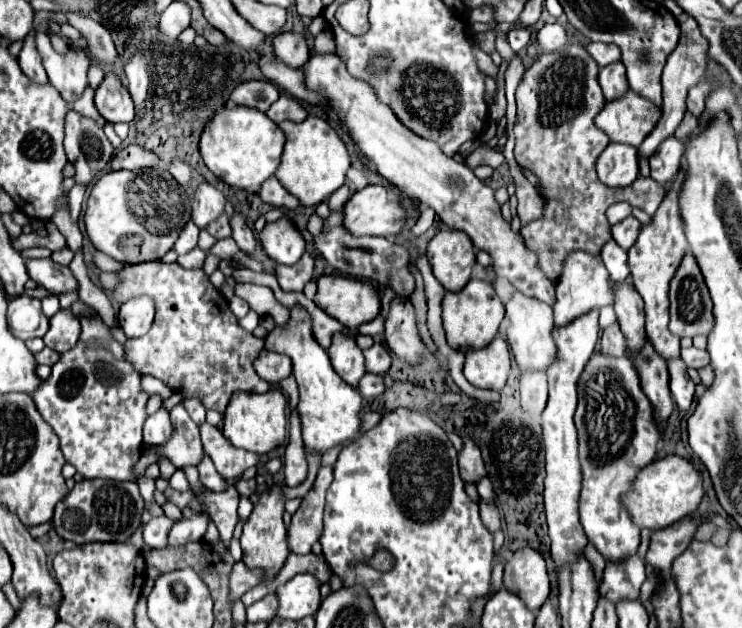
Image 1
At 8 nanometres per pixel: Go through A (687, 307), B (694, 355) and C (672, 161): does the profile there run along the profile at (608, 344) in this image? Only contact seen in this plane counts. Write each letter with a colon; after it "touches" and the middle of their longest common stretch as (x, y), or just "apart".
A: apart
B: apart
C: apart

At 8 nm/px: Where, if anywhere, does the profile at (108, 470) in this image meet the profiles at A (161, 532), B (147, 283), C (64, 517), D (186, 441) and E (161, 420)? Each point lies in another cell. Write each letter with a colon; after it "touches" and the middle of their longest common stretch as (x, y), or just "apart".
A: apart
B: touches (133, 365)
C: touches (110, 478)
D: touches (136, 464)
E: touches (142, 430)

